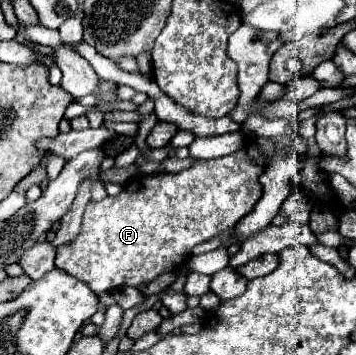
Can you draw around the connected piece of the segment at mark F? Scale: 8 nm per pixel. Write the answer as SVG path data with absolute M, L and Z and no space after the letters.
M273 137L273 143L277 145L275 155L265 155L257 141L245 141L243 147L231 155L211 159L211 161L197 161L191 169L185 169L181 173L159 173L159 175L137 175L131 179L123 191L117 197L107 197L99 203L87 203L85 215L83 215L83 225L79 237L69 243L67 247L61 247L55 257L57 269L67 271L69 275L77 277L79 281L87 283L97 295L111 291L115 287L137 287L143 281L153 281L155 277L173 271L177 265L181 265L189 255L191 249L203 241L215 239L219 235L225 235L229 229L233 229L259 201L263 195L259 175L263 173L265 165L273 157L285 157L289 155L291 149L303 151L301 155L305 157L305 167L297 173L295 183L307 191L313 193L315 199L319 199L325 205L331 205L335 201L335 195L329 187L329 173L319 169L321 157L307 157L307 145L305 141L299 139L289 139L289 137Z

